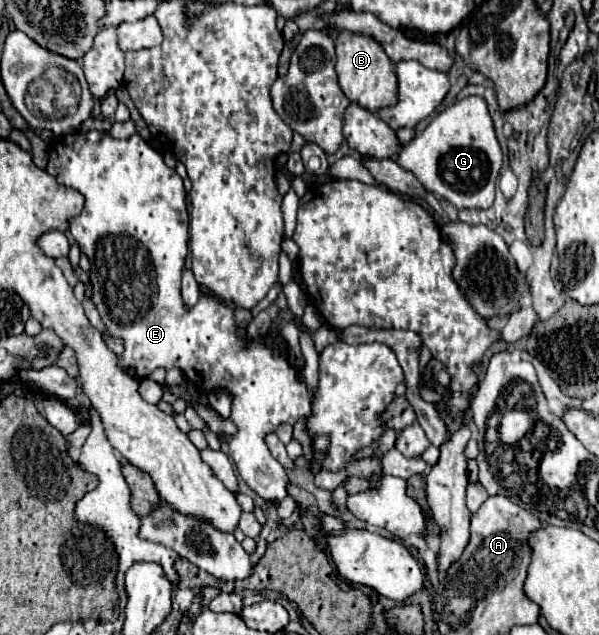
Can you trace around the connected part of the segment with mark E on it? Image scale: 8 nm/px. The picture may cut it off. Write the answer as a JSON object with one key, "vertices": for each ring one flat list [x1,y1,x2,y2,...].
{"vertices":[[77,131,61,137,49,153,45,171,53,175,59,185,81,191,85,197,85,207,75,219,71,219,69,231,81,253,85,253,91,263,91,301,101,313,107,331,113,337,123,337,125,341,121,365,133,365,141,379,149,377,157,367,179,367,189,381,197,383,205,391,229,391,233,397,231,421,237,423,239,429,229,443,233,463,237,465,239,475,259,497,279,503,287,495,287,473,269,453,263,437,275,431,279,423,295,423,299,417,309,415,311,403,307,387,299,373,289,365,285,353,269,349,263,343,249,343,245,353,245,339,235,337,237,327,229,305,203,295,193,309,185,309,181,301,181,273,189,253,189,213,181,177,175,169,163,163,163,157,151,149,141,135,131,135,131,139,113,139,109,133,101,131]]}

